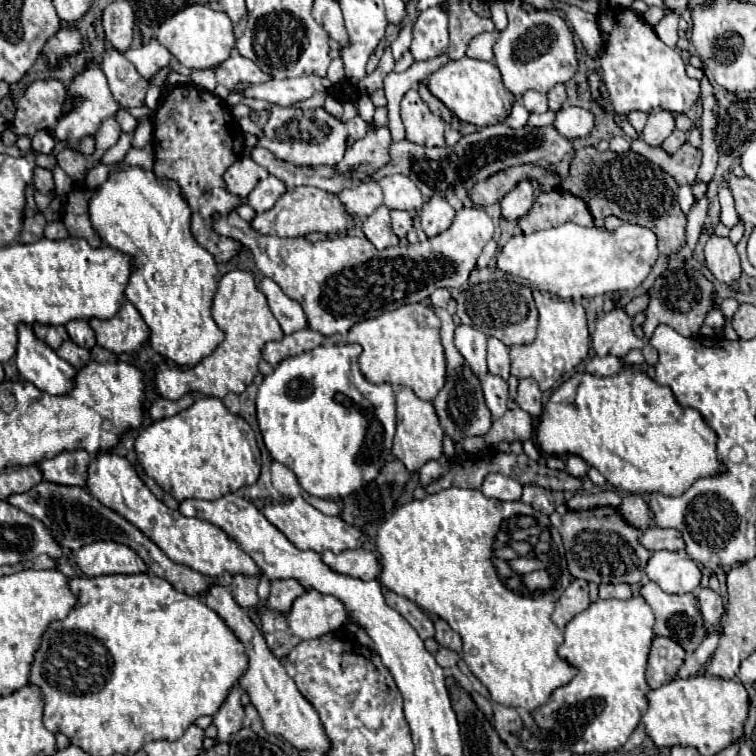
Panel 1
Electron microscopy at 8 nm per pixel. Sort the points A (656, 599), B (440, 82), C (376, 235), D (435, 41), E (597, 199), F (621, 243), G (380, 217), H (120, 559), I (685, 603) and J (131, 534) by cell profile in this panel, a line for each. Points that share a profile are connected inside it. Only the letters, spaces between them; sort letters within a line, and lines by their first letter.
A I
B
C G
D
E
F
H
J

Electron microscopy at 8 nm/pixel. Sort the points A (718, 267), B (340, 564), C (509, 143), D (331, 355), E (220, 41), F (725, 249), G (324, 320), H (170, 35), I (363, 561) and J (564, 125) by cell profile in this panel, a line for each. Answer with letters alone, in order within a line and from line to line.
A F
B I
C
D
E H
G
J

